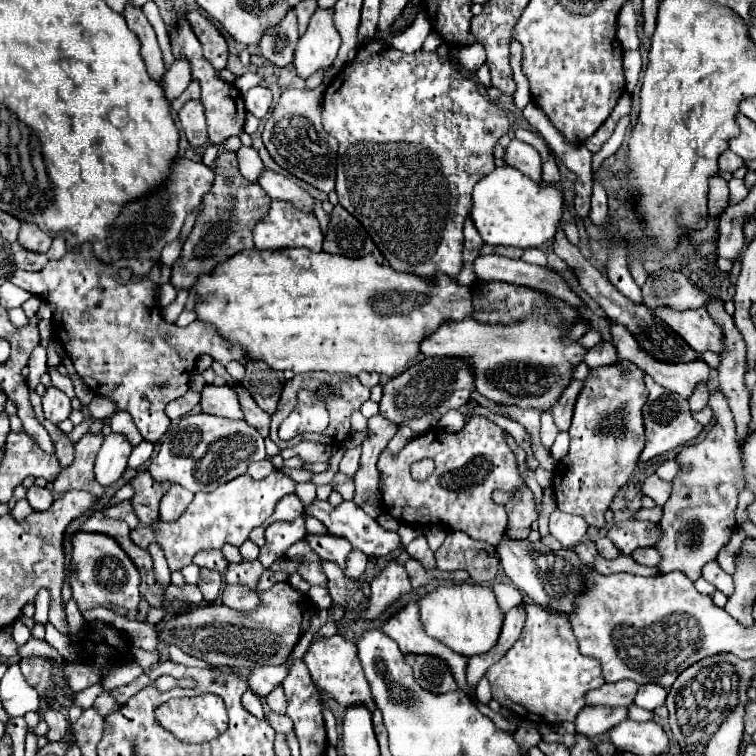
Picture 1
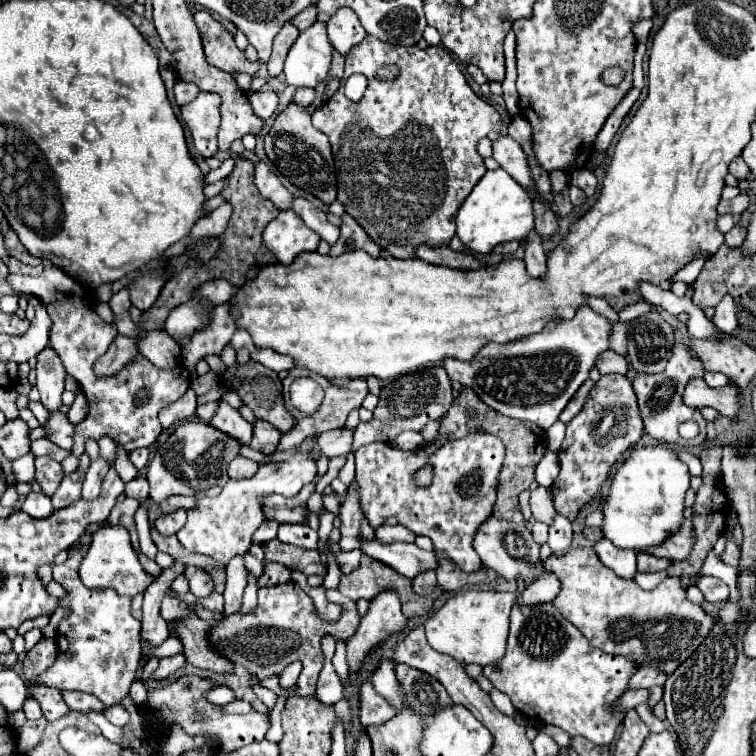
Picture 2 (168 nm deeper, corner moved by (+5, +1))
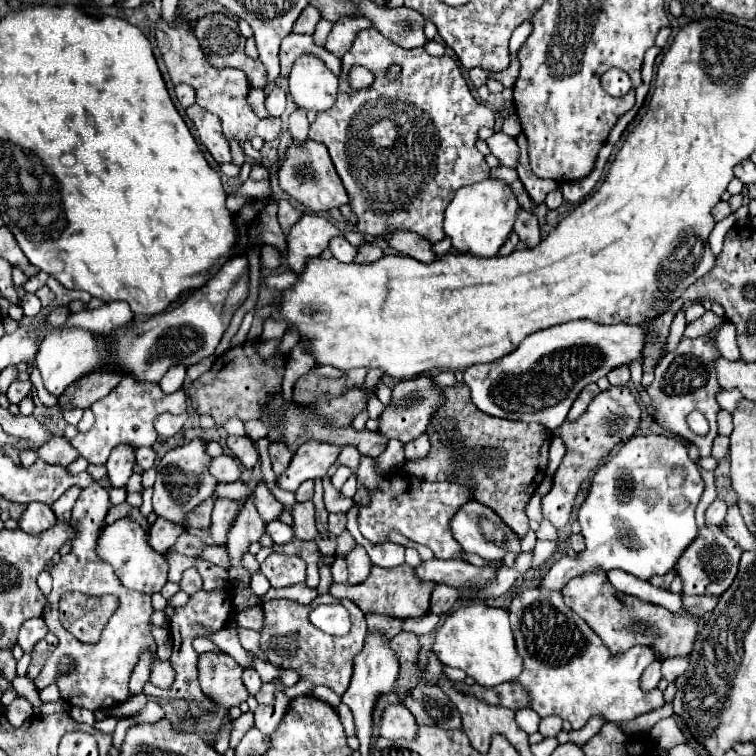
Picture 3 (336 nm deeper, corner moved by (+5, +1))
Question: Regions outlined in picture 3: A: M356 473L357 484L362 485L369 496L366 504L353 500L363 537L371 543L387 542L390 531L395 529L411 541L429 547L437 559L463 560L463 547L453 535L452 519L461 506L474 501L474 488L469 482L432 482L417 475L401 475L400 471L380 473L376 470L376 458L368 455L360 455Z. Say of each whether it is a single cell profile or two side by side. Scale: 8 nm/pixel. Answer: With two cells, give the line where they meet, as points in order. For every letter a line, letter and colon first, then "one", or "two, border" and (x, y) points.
A: one

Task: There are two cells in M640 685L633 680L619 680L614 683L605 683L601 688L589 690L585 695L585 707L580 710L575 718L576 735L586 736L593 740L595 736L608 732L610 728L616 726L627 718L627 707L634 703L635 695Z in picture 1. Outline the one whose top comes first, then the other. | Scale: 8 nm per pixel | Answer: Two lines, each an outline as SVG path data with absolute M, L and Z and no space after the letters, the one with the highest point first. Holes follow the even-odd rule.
M633 680L605 683L601 688L589 690L585 695L585 707L628 707L634 703L640 685Z
M584 707L575 718L576 735L593 740L627 718L627 707Z

